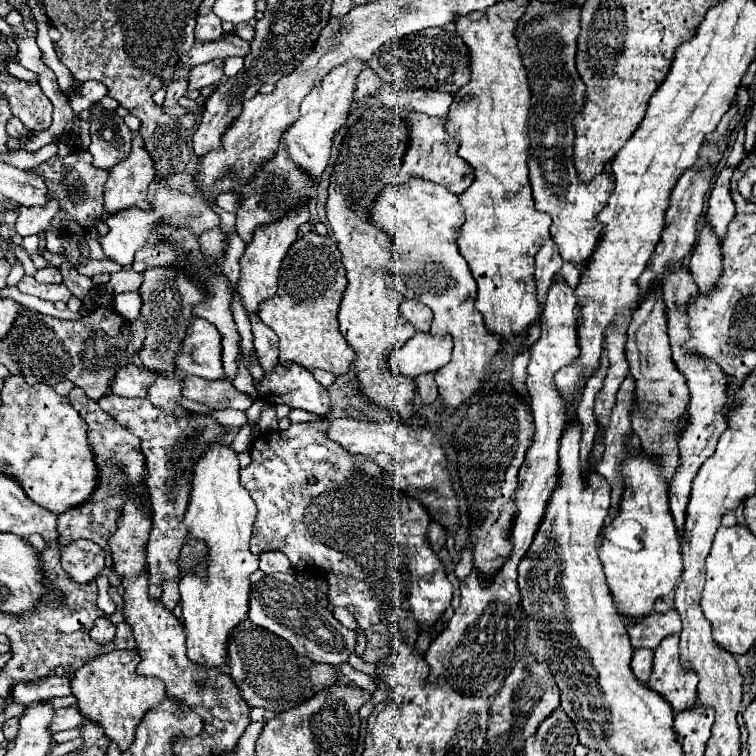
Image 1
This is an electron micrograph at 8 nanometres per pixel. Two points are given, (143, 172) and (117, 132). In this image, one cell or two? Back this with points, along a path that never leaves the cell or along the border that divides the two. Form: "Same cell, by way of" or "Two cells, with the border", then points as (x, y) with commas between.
Two cells, with the border (110, 171), (115, 165), (118, 165), (118, 162), (124, 161), (129, 156), (135, 133)

